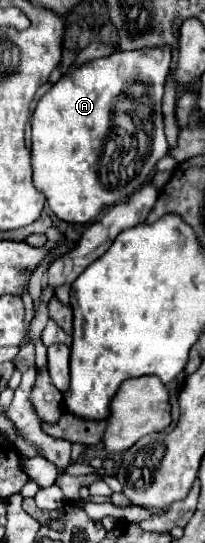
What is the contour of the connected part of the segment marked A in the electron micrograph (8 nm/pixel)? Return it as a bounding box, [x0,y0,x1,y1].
[31,48,171,224]

